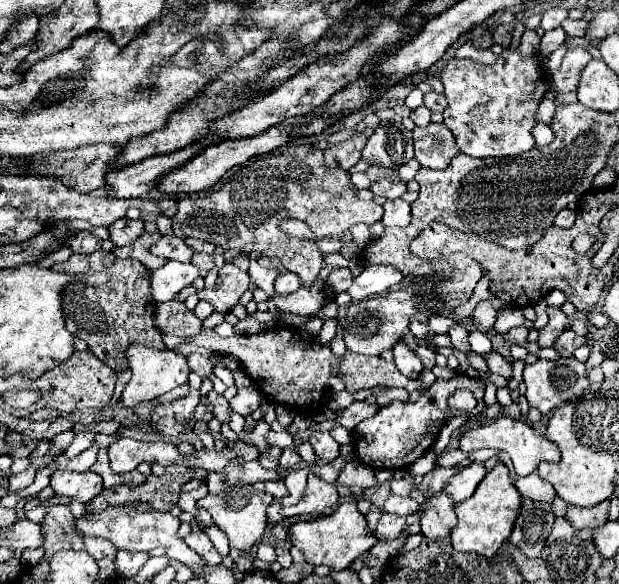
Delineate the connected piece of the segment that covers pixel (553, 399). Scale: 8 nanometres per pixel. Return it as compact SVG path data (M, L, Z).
M561 357L557 361L537 359L533 365L525 365L523 381L525 381L525 387L527 387L525 397L527 397L529 405L539 409L543 415L547 415L551 409L559 407L561 403L567 403L567 401L579 397L583 393L583 389L589 387L585 363L577 361L575 357L569 357L569 359Z

